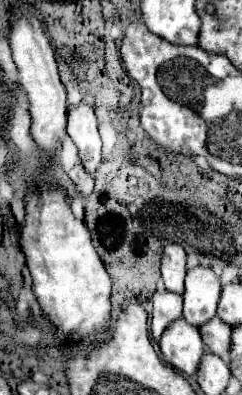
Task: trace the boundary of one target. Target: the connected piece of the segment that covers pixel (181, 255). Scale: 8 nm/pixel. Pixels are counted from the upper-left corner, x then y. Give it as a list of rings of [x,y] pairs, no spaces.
[[[166,245],[162,251],[162,279],[166,289],[174,293],[184,293],[186,277],[186,253],[180,245]]]

